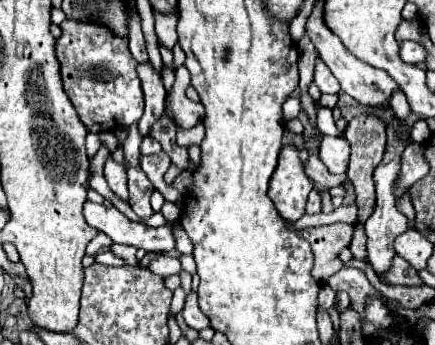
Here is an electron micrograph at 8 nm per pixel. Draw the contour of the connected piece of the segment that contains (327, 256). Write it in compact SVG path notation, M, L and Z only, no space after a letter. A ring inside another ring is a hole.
M284 220L284 224L290 226L292 232L302 236L304 240L310 242L312 252L314 252L314 268L312 276L318 282L326 282L334 272L338 272L344 262L340 260L340 252L350 246L350 240L354 236L354 226L352 224L330 224L330 226L318 226L318 228L306 228L306 230L296 230L294 222Z

